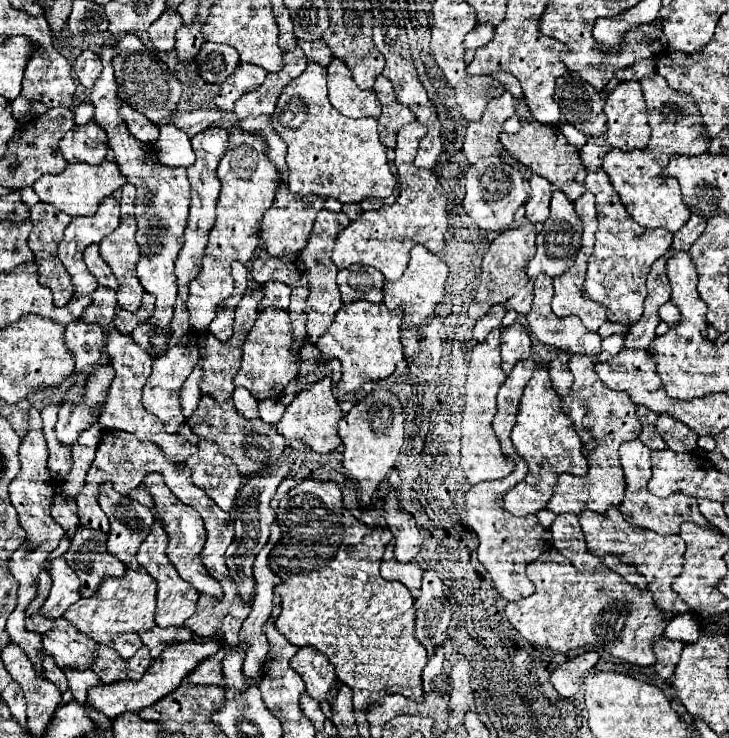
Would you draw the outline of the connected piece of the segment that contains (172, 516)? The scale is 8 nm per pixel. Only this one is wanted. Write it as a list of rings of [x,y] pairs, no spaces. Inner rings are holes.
[[[149,474],[143,484],[149,488],[153,500],[155,500],[155,508],[159,518],[165,524],[165,530],[169,534],[169,546],[167,546],[167,556],[171,560],[171,564],[177,568],[177,572],[181,574],[183,580],[187,580],[189,584],[193,584],[201,594],[209,594],[213,598],[221,598],[223,596],[223,588],[219,586],[219,582],[215,582],[215,578],[211,578],[207,574],[207,570],[203,570],[203,564],[199,562],[199,554],[205,546],[205,538],[207,538],[207,530],[203,526],[203,518],[197,510],[191,510],[191,506],[179,502],[179,498],[175,498],[175,494],[171,494],[171,490],[167,490],[167,484],[163,482],[163,476],[159,474]]]

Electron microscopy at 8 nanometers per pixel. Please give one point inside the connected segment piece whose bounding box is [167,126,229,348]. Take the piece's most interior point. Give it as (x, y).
(210, 145)

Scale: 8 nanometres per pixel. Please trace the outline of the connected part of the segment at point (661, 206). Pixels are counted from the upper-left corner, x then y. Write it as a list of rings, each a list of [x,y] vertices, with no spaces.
[[[657,72],[649,78],[643,78],[641,88],[647,104],[647,116],[651,122],[649,146],[631,152],[609,150],[603,160],[603,170],[609,174],[615,192],[621,196],[621,202],[625,204],[627,212],[633,216],[635,222],[647,228],[667,228],[669,232],[677,232],[687,222],[691,212],[681,200],[679,182],[675,178],[663,176],[663,170],[673,154],[703,154],[709,148],[709,140],[701,136],[701,114],[689,94],[671,90],[665,78]]]

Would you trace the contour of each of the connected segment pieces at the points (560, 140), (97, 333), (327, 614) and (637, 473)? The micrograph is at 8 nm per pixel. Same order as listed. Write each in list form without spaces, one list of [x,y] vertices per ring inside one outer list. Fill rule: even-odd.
[[[515,100],[515,114],[519,116],[521,120],[521,130],[517,134],[501,134],[501,142],[503,146],[507,148],[507,152],[521,164],[525,164],[527,168],[535,170],[539,176],[547,178],[551,184],[555,184],[561,192],[567,194],[569,200],[577,200],[583,192],[585,192],[585,186],[581,182],[575,180],[577,172],[583,170],[583,162],[579,158],[579,150],[575,146],[571,146],[563,134],[559,134],[559,128],[557,126],[547,126],[547,124],[541,124],[537,120],[531,120],[527,122],[527,104],[523,100]]]
[[[83,320],[71,322],[65,328],[65,344],[75,356],[75,372],[85,372],[101,362],[103,330],[99,324],[87,324]]]
[[[303,480],[299,486],[295,486],[293,490],[289,490],[281,500],[279,500],[279,508],[277,508],[277,522],[281,526],[281,538],[279,542],[273,546],[271,550],[271,556],[269,556],[269,566],[271,570],[283,578],[283,582],[275,588],[277,594],[281,596],[281,614],[275,622],[277,630],[295,646],[315,646],[319,652],[323,652],[331,664],[335,666],[335,674],[337,679],[341,682],[347,682],[353,690],[353,708],[355,708],[355,714],[357,716],[363,716],[367,712],[367,708],[371,704],[381,704],[379,700],[385,696],[385,694],[403,694],[403,696],[409,696],[413,698],[415,702],[423,702],[423,686],[421,686],[421,672],[429,660],[429,654],[425,650],[425,646],[415,638],[415,600],[409,592],[409,588],[401,582],[387,582],[381,578],[379,574],[379,562],[381,562],[381,556],[383,556],[383,542],[381,542],[381,528],[371,528],[367,524],[363,524],[361,520],[357,520],[345,506],[343,506],[343,500],[341,500],[341,490],[335,482],[321,482],[321,480]],[[323,514],[331,514],[331,534],[341,534],[341,540],[343,542],[337,542],[341,544],[339,546],[339,554],[335,554],[335,538],[323,538]]]
[[[639,440],[623,442],[623,446],[619,448],[619,456],[621,456],[621,466],[625,470],[625,482],[627,482],[625,498],[619,506],[619,510],[623,512],[623,516],[629,524],[645,528],[645,530],[653,530],[657,534],[679,534],[681,522],[695,522],[699,526],[709,524],[703,518],[703,514],[699,514],[695,498],[691,498],[687,494],[671,494],[667,498],[659,498],[647,490],[647,482],[651,480],[651,450],[647,446],[643,446],[643,442],[639,442]]]

